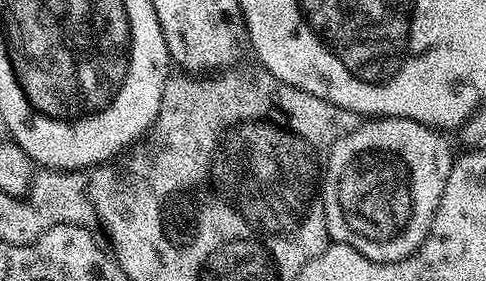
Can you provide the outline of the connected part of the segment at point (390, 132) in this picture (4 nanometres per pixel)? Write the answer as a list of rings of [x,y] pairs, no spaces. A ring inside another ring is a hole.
[[[374,117],[369,121],[363,122],[362,126],[357,127],[352,133],[345,135],[340,141],[336,141],[336,145],[330,151],[330,156],[326,162],[324,178],[320,183],[322,204],[326,214],[326,228],[331,240],[348,245],[352,249],[356,249],[356,253],[360,253],[377,263],[395,263],[401,259],[408,258],[412,252],[417,251],[418,246],[426,240],[426,235],[430,231],[432,217],[440,205],[440,197],[444,193],[444,185],[448,185],[448,173],[454,167],[454,160],[456,158],[455,152],[450,152],[449,141],[442,135],[445,134],[441,130],[428,127],[423,123],[417,123],[411,119]]]

